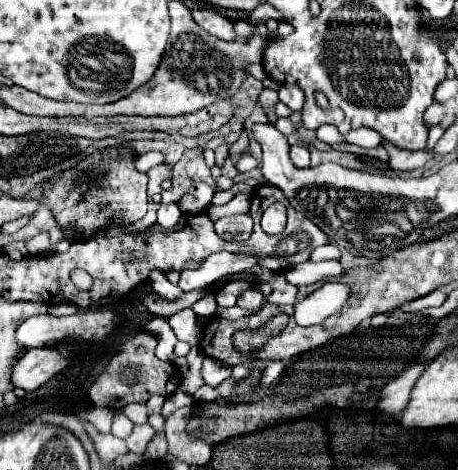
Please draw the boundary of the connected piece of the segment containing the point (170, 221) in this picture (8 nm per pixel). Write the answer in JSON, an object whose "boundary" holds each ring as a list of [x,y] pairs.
{"boundary":[[[175,203],[161,205],[159,211],[157,211],[157,223],[161,227],[165,227],[165,229],[173,229],[177,225],[179,217],[181,217],[181,211],[179,211],[179,207]]]}

